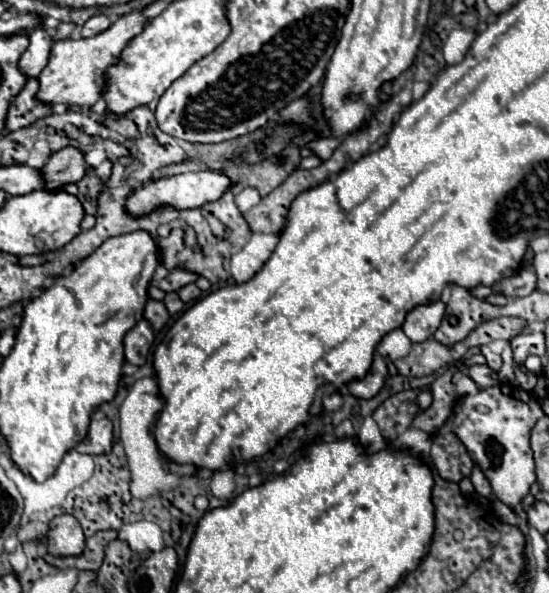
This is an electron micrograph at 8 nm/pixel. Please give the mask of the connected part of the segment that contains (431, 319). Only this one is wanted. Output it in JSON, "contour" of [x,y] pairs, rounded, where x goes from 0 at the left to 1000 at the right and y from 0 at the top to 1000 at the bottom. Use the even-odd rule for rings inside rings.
{"contour":[[[789,509],[774,516],[760,516],[741,530],[741,540],[734,546],[734,560],[749,577],[774,577],[781,567],[792,563],[792,556],[803,546],[811,513],[807,509]]]}

